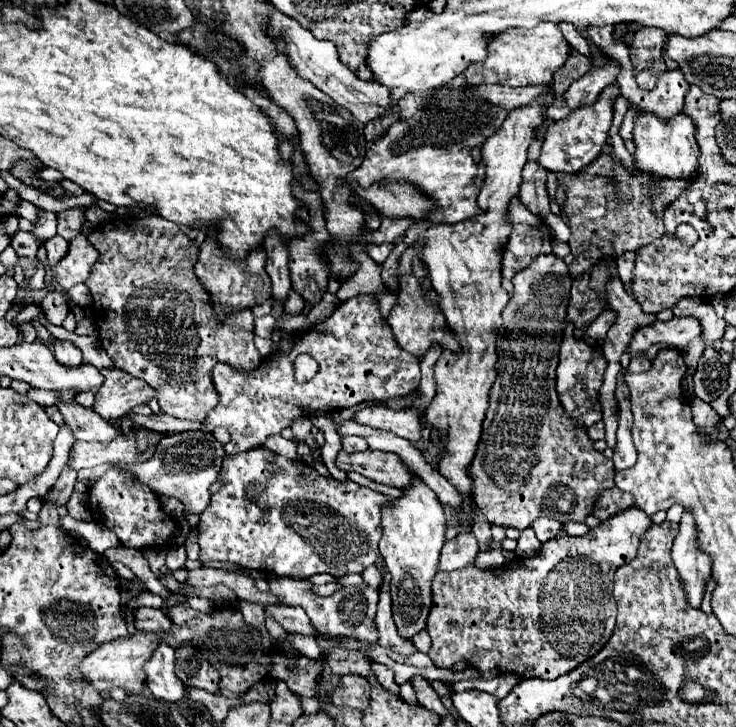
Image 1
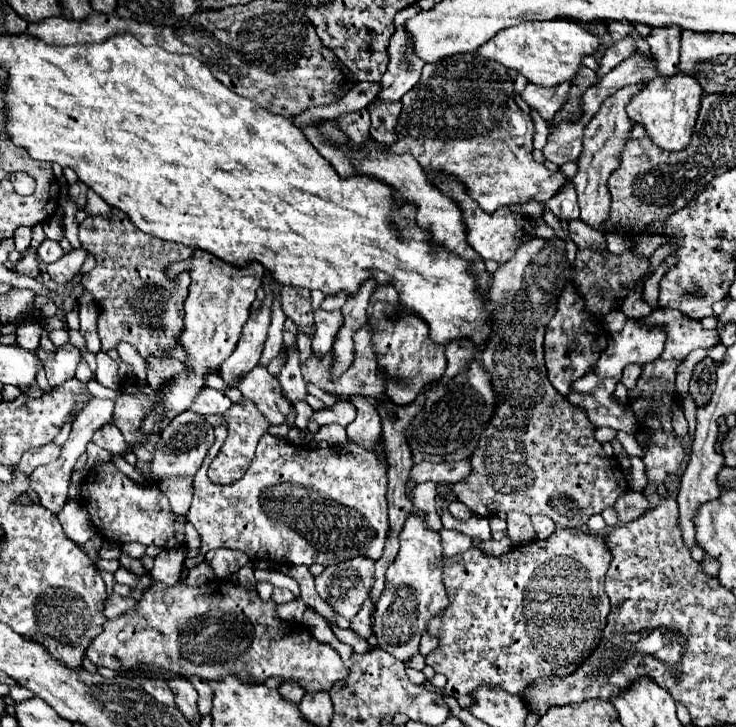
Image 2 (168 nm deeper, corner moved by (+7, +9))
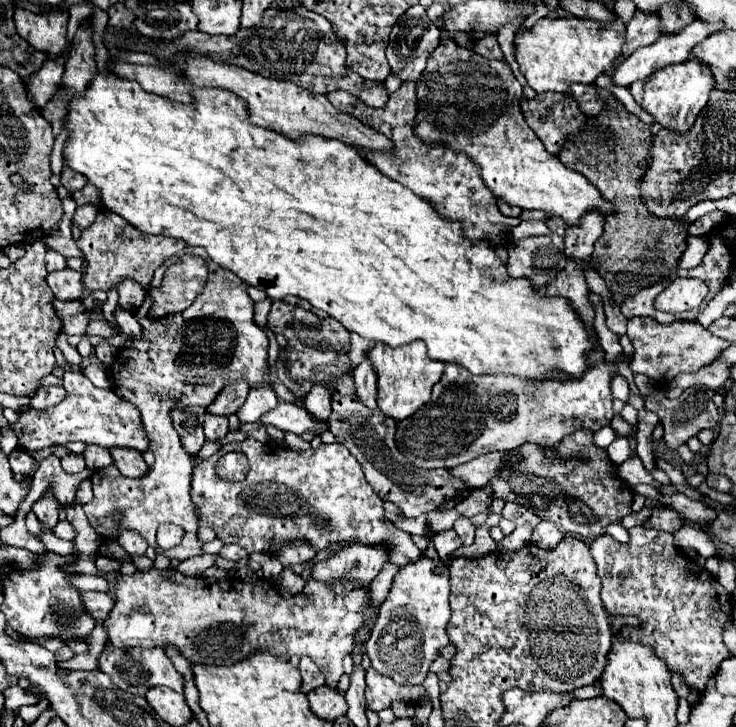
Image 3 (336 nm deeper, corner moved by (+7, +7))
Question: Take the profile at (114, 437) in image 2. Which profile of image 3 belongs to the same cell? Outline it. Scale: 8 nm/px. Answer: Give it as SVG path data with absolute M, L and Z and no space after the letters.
M111 447L109 453L113 457L113 463L119 467L119 471L125 477L141 477L141 475L145 475L147 465L145 465L139 451L129 449L129 447Z

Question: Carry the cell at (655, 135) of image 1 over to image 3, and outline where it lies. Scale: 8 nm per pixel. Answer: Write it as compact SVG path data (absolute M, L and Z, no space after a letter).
M689 59L681 65L669 65L663 67L661 71L653 73L653 77L643 79L643 81L635 81L629 91L635 97L635 101L649 113L655 117L655 121L675 133L687 133L699 111L707 105L709 101L709 93L713 89L713 75L709 71L709 67L705 67L701 61L697 59Z

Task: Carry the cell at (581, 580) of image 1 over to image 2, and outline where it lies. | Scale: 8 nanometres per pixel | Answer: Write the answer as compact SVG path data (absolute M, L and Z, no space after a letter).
M557 529L545 541L515 547L499 557L473 547L443 561L443 583L449 595L449 607L429 621L429 633L435 635L441 645L427 657L427 665L447 677L443 693L455 697L463 709L473 705L473 691L477 687L501 687L521 695L535 679L575 673L581 661L587 661L589 653L597 649L609 615L609 597L603 591L603 581L611 553L603 537L581 537L577 529Z

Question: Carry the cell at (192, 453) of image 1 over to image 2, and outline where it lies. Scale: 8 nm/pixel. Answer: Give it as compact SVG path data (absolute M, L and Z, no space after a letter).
M185 411L179 417L173 419L173 423L163 431L161 441L157 443L157 451L153 461L149 463L151 471L159 477L171 477L171 475L195 475L207 455L209 445L215 441L213 435L213 425L205 421L205 417L193 413L193 411Z

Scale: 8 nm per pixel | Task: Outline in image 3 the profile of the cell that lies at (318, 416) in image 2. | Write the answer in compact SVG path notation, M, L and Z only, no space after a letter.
M279 401L279 405L269 411L269 415L263 415L259 419L259 423L271 423L281 431L291 431L297 435L303 435L307 431L311 433L323 433L329 429L329 421L321 421L317 417L313 417L309 411L305 411L305 407L295 405L295 403L287 403L287 401Z

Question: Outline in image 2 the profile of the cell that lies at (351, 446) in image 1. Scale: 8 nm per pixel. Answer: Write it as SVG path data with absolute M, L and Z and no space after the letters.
M351 395L351 403L357 409L357 417L347 427L349 441L355 441L357 445L371 451L373 445L379 441L379 435L381 435L381 427L379 427L381 419L377 413L377 405L381 403L381 399Z

